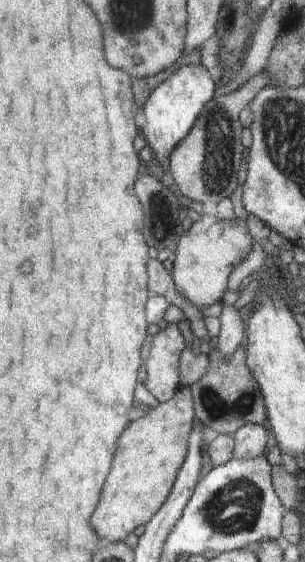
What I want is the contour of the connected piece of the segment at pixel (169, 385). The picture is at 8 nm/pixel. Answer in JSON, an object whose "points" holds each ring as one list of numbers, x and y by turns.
{"points":[[169,323,152,336,144,359,147,378,143,384,160,403,176,396,176,386,180,384,180,344,178,340,172,340,176,325,177,323]]}

